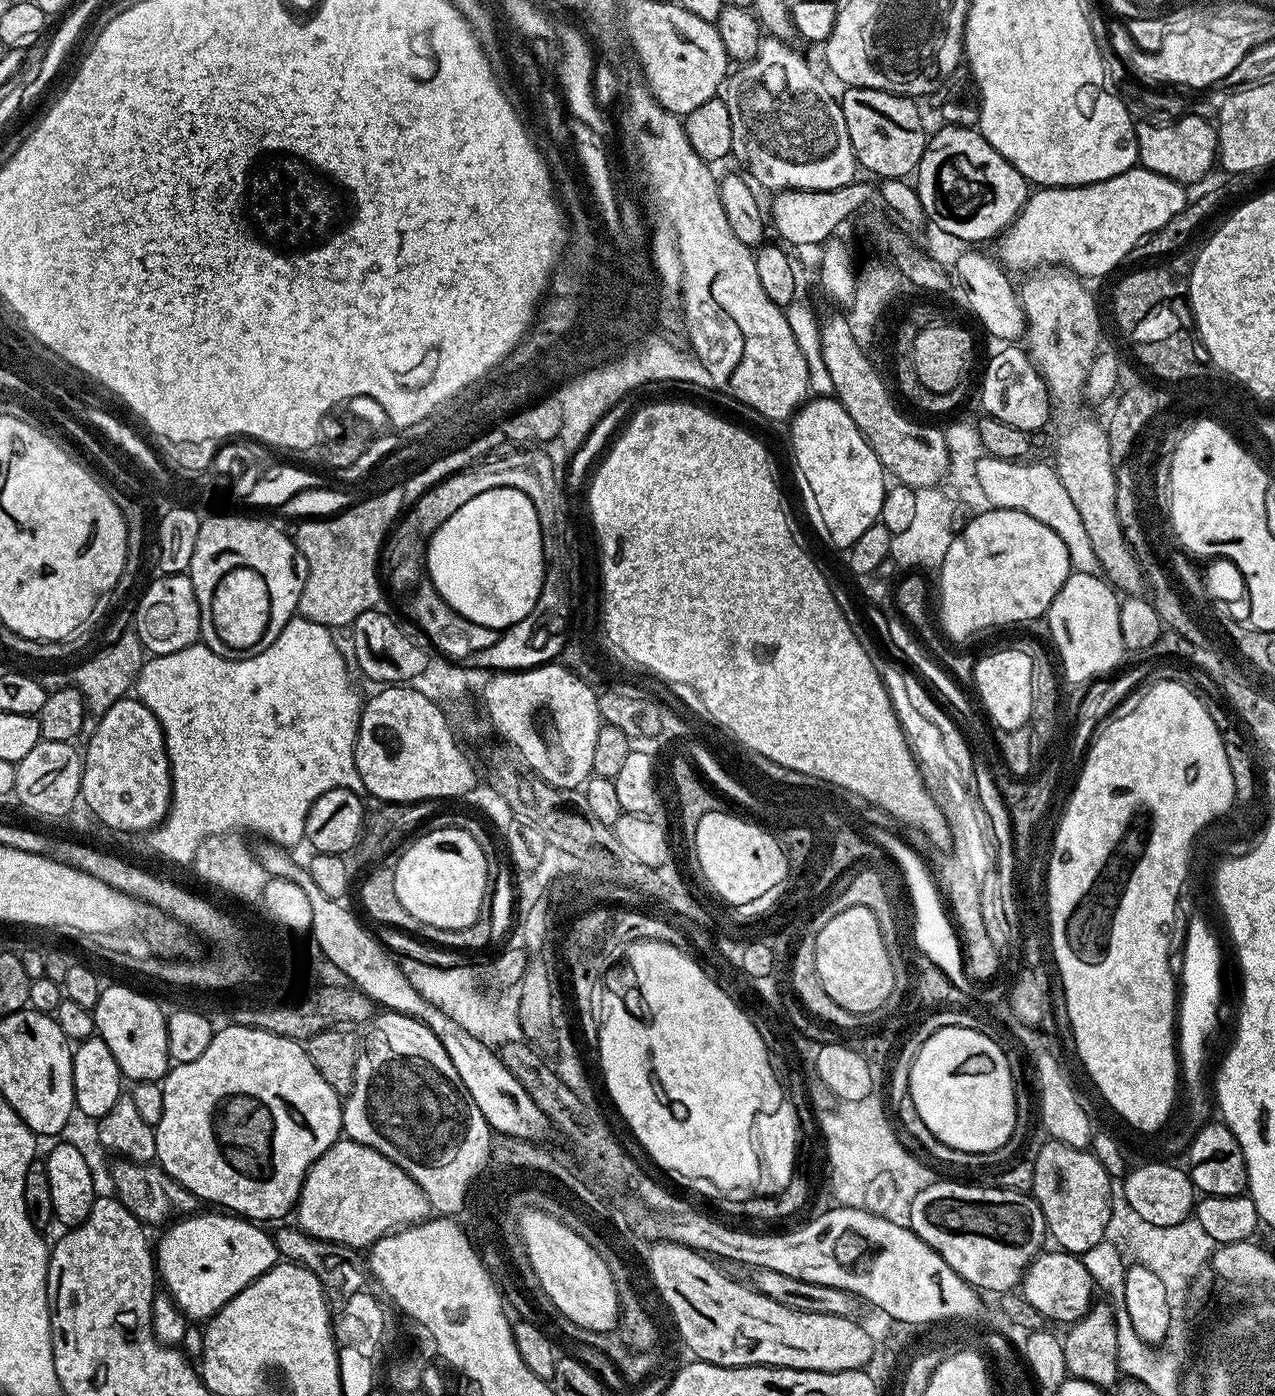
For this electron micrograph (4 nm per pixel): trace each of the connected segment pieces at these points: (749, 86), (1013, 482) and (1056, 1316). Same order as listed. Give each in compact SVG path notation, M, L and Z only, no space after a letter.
M761 39L754 59L743 61L737 67L740 69L737 72L735 69L727 77L722 98L726 102L726 110L730 110L732 156L744 163L743 171L761 189L833 192L857 179L858 165L850 146L850 134L846 134L846 118L840 109L839 99L828 93L819 74L792 47L791 43L783 40Z
M983 455L975 461L975 485L977 489L980 488L991 507L1022 510L1038 518L1038 522L1050 526L1050 530L1054 530L1054 534L1066 542L1066 550L1075 571L1082 574L1099 573L1100 563L1094 555L1094 546L1090 546L1086 526L1082 526L1082 514L1078 514L1074 502L1070 502L1070 494L1066 494L1066 486L1062 486L1055 467L1028 463Z
M1063 1250L1048 1251L1041 1251L1024 1273L1022 1295L1026 1302L1049 1321L1061 1320L1064 1326L1071 1326L1081 1320L1092 1307L1094 1283L1079 1255L1072 1255Z

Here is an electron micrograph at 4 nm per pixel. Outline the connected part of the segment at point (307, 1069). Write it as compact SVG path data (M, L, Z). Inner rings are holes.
M231 1022L225 1028L217 1027L212 1033L210 1046L194 1062L186 1062L169 1067L168 1075L162 1081L162 1118L154 1125L156 1129L156 1158L155 1163L164 1169L170 1178L174 1178L186 1190L196 1195L197 1201L209 1200L209 1205L219 1206L229 1213L243 1216L253 1222L276 1220L293 1211L300 1191L304 1185L310 1166L330 1146L341 1139L344 1130L344 1106L342 1097L331 1088L329 1082L315 1069L314 1062L308 1056L308 1049L299 1040L282 1038L278 1034L270 1034L261 1028L250 1028L247 1024Z

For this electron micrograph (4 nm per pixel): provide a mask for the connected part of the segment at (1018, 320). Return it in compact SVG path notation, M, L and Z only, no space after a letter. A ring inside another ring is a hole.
M964 252L956 260L954 284L960 287L960 296L964 304L976 315L976 320L1000 342L1016 342L1025 335L1024 308L1020 305L1017 285L1012 285L1013 277L1003 264L984 252Z

